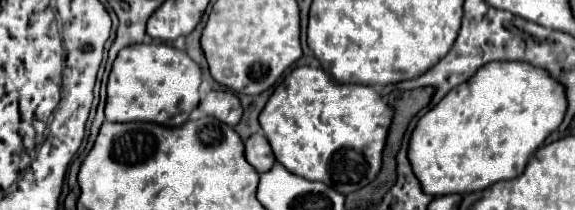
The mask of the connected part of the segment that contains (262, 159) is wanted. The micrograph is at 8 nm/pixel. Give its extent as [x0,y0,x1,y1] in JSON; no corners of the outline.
[245,133,275,173]

